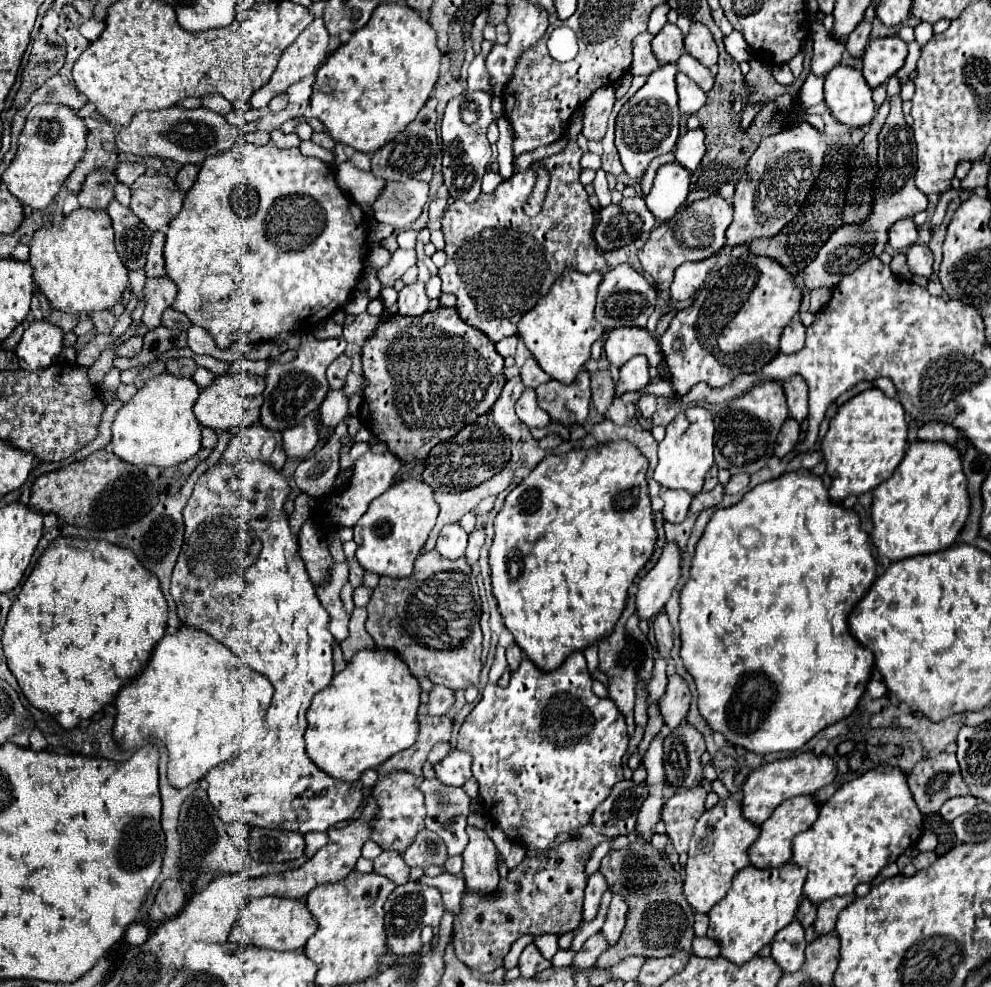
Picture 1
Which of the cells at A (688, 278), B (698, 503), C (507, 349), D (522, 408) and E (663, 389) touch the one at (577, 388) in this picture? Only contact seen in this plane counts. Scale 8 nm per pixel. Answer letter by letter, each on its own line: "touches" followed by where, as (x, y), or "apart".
A: apart
B: apart
C: apart
D: touches (540, 407)
E: apart

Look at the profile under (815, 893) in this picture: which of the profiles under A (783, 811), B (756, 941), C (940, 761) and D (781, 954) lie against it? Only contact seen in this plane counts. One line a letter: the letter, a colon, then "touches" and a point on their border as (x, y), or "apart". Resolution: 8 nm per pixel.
A: touches (802, 831)
B: touches (806, 874)
C: touches (912, 797)
D: apart

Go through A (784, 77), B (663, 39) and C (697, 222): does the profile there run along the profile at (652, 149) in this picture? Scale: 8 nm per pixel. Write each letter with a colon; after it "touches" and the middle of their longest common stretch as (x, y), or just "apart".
A: apart
B: touches (668, 63)
C: apart

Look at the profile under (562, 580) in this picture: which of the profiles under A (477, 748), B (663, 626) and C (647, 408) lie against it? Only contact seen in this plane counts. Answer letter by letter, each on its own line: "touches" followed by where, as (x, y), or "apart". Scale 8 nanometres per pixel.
A: touches (556, 667)
B: apart
C: apart

